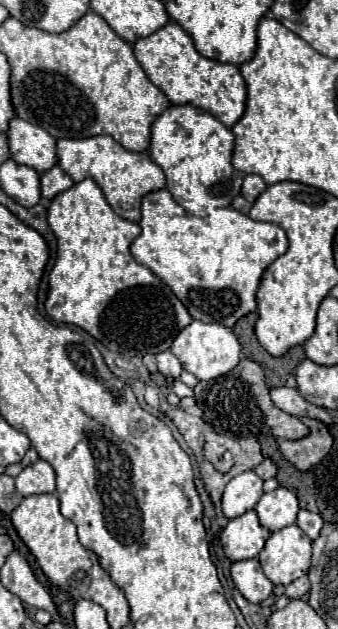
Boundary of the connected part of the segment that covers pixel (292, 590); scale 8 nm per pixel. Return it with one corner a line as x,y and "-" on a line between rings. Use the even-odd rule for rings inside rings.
301,576
301,578
297,578
295,582
291,582
289,586
285,586
285,596
287,598
303,598
307,592
309,592
309,588
311,588
311,584
309,584
309,578
307,576

